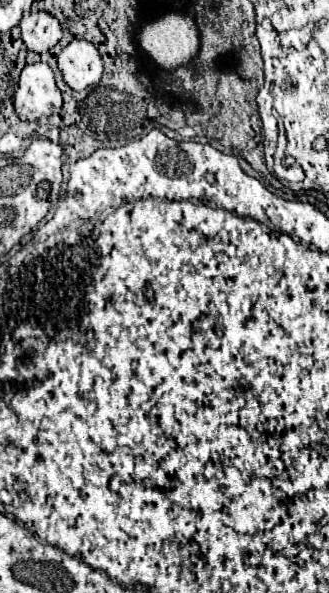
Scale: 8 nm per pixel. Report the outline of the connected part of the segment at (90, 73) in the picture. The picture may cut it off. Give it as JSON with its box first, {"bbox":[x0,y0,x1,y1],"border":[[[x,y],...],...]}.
{"bbox":[57,39,103,91],"border":[[[75,39],[65,45],[57,57],[65,83],[73,91],[83,91],[99,83],[103,75],[103,57],[87,39]]]}

